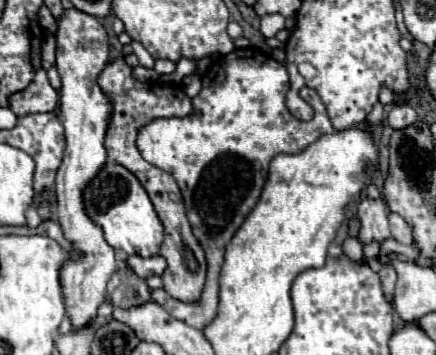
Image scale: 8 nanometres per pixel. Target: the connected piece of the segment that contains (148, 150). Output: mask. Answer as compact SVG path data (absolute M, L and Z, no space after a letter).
M254 46L236 48L230 54L222 56L216 62L216 66L212 66L212 70L202 76L202 90L192 100L192 104L194 104L192 116L166 118L166 120L156 118L156 120L148 122L146 126L142 126L138 132L136 146L142 154L142 158L146 162L158 166L160 170L166 170L170 174L174 172L172 176L176 178L176 182L182 190L182 198L184 198L188 220L192 224L192 232L194 232L196 240L200 242L200 246L204 248L206 260L208 260L206 282L204 282L204 290L202 290L198 302L178 302L176 298L170 298L162 288L152 290L150 300L158 302L168 314L172 314L174 318L178 318L178 320L182 320L188 326L194 326L198 330L202 330L216 316L218 274L220 274L220 268L224 262L224 248L232 240L234 232L242 226L242 222L246 220L250 210L256 206L260 192L262 192L262 186L264 186L266 176L268 176L270 160L276 154L300 154L310 144L314 144L322 134L334 132L330 118L326 114L326 108L314 90L308 90L308 88L302 90L302 98L314 108L314 118L304 122L304 120L298 120L290 114L290 110L286 108L288 84L290 82L288 82L286 68L282 64L278 64L274 58L266 56L262 50L258 50Z

